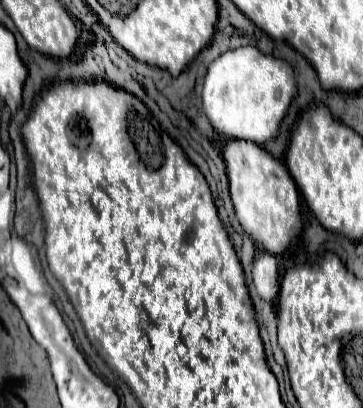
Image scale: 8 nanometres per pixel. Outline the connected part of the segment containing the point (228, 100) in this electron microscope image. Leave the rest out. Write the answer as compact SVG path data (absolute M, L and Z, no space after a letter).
M245 46L229 50L211 62L201 96L205 114L217 134L263 146L277 136L279 124L295 92L293 70L289 64L275 56L261 54L253 46Z

